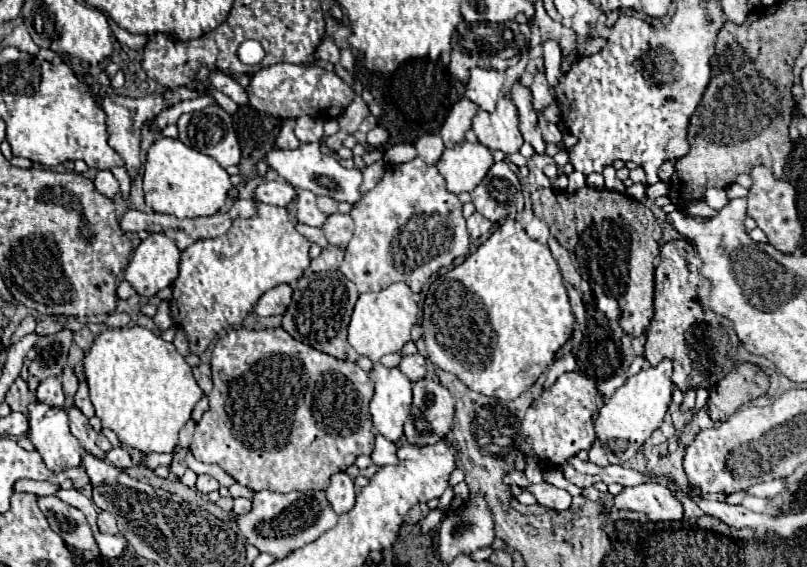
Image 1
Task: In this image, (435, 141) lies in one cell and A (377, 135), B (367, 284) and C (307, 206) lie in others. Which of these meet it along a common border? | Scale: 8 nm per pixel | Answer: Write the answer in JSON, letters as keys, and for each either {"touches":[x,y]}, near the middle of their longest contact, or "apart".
{"A":"apart","B":{"touches":[424,161]},"C":"apart"}

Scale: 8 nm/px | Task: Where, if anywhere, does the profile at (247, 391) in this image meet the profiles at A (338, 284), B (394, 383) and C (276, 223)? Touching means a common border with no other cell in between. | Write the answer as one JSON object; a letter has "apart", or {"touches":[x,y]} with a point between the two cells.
{"A":{"touches":[314,347]},"B":{"touches":[369,402]},"C":{"touches":[223,332]}}

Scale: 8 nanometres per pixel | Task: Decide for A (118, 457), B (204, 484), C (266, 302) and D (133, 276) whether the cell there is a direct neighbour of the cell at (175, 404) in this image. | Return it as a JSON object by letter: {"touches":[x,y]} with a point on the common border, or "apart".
{"A":{"touches":[126,448]},"B":"apart","C":"apart","D":"apart"}

